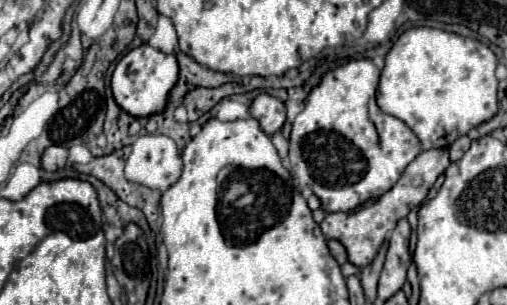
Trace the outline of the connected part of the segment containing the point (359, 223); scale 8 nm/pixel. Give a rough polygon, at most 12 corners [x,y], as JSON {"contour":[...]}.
{"contour":[[445,148],[423,150],[379,200],[321,222],[363,268],[449,166]]}

